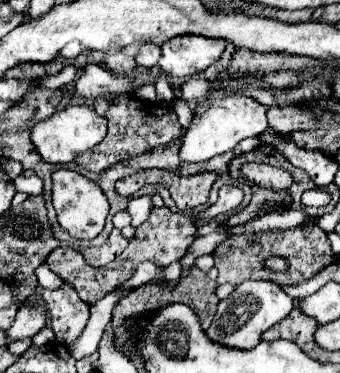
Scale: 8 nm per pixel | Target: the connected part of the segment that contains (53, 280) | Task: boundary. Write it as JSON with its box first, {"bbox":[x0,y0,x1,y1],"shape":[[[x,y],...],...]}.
{"bbox":[34,264,62,288],"shape":[[[42,264],[40,268],[36,268],[34,274],[36,274],[42,288],[58,288],[62,284],[62,280],[48,268],[48,264]]]}

